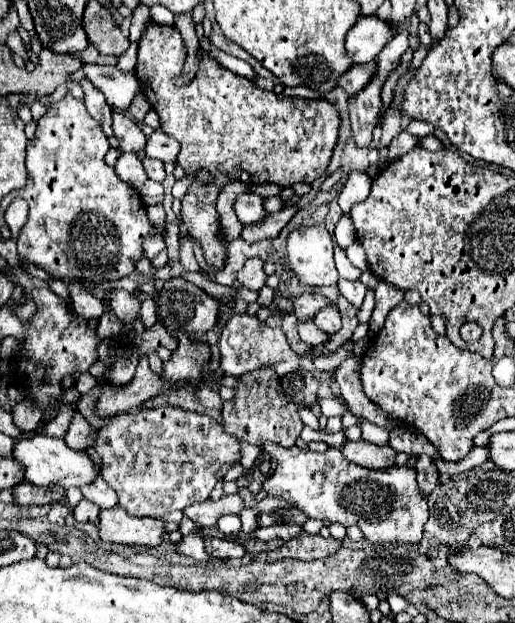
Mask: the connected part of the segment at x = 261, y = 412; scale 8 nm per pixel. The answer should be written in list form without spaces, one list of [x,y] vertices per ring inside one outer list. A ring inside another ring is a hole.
[[[256,369],[252,373],[244,373],[236,387],[236,397],[224,401],[222,407],[224,429],[240,441],[262,445],[266,441],[278,443],[282,447],[292,447],[302,431],[302,421],[296,411],[296,405],[286,397],[280,387],[280,377],[272,373],[272,369]]]

